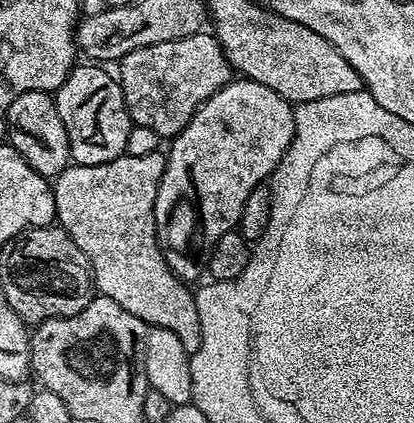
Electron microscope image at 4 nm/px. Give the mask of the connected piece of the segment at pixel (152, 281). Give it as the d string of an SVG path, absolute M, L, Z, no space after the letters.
M163 151L141 156L125 154L98 166L73 163L65 172L55 177L52 193L59 227L63 228L66 234L70 234L78 250L86 254L88 264L92 267L95 291L118 302L122 310L130 310L130 314L134 314L134 318L138 318L142 323L178 334L178 338L182 338L182 346L186 346L186 350L191 354L200 349L202 338L196 298L193 289L168 265L165 249L162 244L160 249L160 244L156 241L158 213L154 210L154 202L158 198L158 186L162 182L165 163L166 156Z

